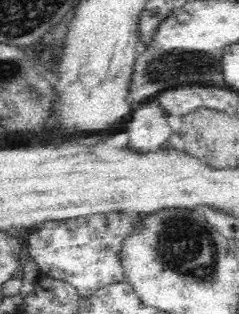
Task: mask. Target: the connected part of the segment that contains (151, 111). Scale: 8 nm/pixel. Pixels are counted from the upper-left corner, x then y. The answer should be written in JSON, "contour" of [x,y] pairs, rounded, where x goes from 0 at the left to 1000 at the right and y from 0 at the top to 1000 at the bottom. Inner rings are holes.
{"contour":[[[661,315],[577,331],[527,392],[527,417],[544,427],[536,465],[552,478],[661,478],[690,465],[715,430],[711,363],[661,325]]]}

